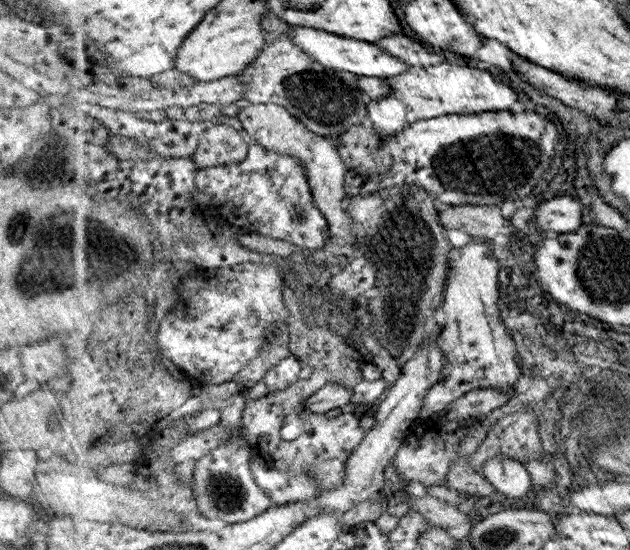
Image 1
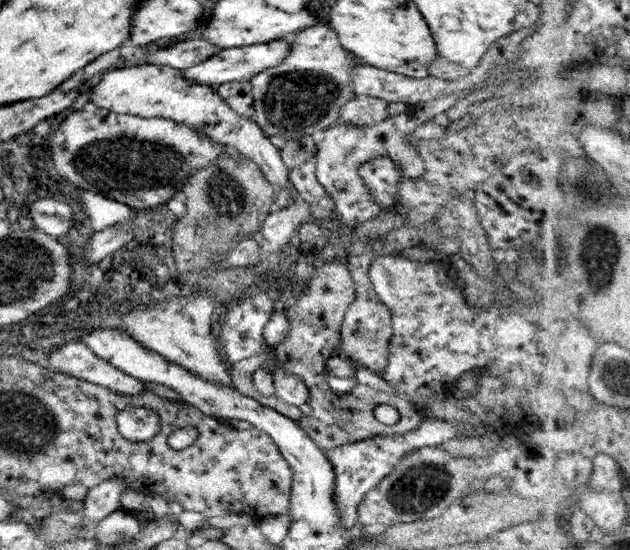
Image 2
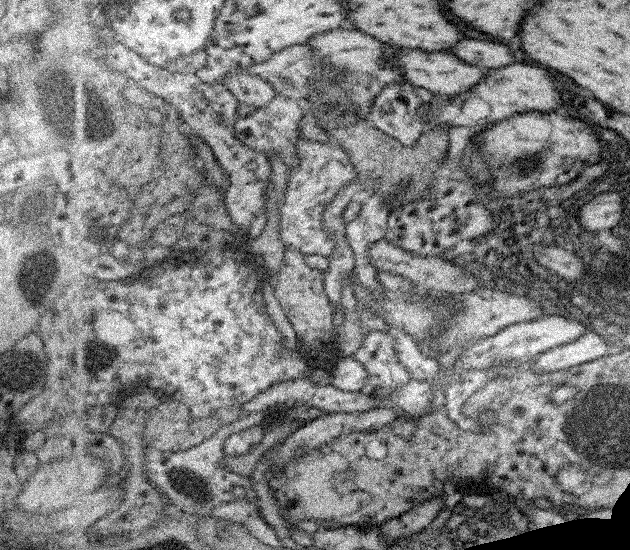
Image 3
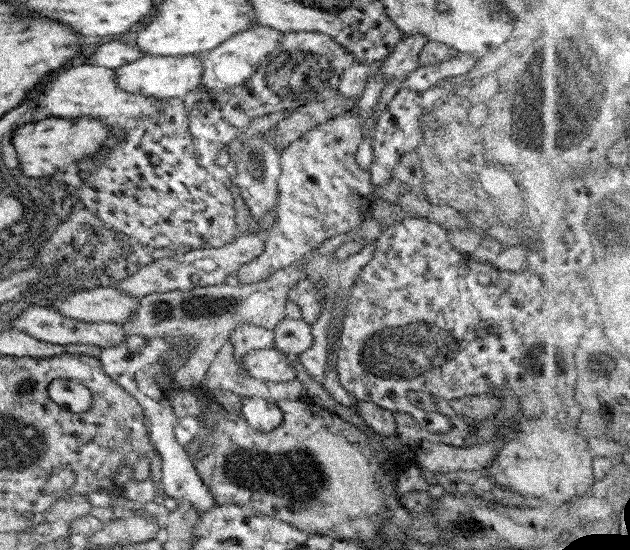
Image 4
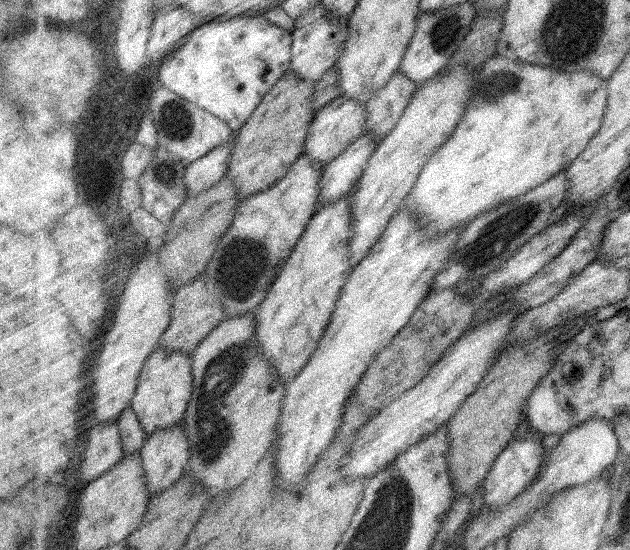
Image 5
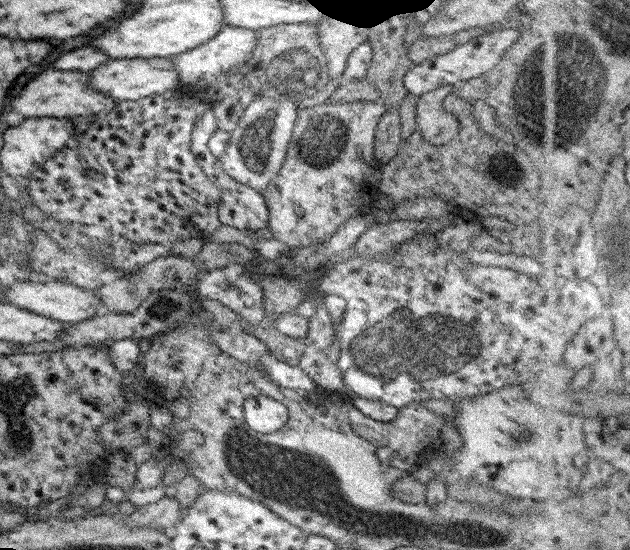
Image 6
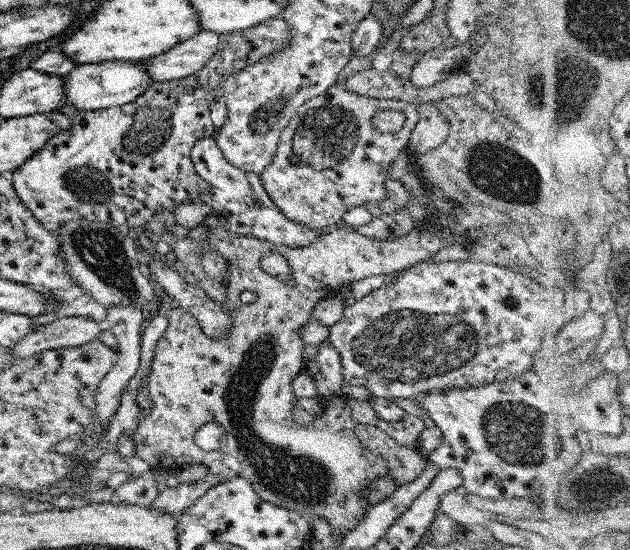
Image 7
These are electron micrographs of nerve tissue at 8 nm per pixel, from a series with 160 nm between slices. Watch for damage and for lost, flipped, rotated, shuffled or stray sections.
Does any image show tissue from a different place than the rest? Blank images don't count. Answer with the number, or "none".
5

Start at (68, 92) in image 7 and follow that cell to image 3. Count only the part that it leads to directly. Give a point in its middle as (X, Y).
(442, 73)

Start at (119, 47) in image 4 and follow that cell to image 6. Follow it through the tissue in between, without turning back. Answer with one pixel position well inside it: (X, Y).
(87, 59)

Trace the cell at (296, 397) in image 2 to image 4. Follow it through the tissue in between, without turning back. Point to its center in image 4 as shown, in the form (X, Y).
(265, 365)

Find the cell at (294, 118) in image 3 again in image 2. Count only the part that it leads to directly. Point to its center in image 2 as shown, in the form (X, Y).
(345, 146)

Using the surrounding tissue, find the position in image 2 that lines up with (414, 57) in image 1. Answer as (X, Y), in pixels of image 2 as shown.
(215, 57)

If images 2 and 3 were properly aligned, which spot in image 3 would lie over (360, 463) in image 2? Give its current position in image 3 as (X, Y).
(269, 463)

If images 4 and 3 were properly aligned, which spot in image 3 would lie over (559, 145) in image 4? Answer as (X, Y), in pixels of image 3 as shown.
(70, 145)

